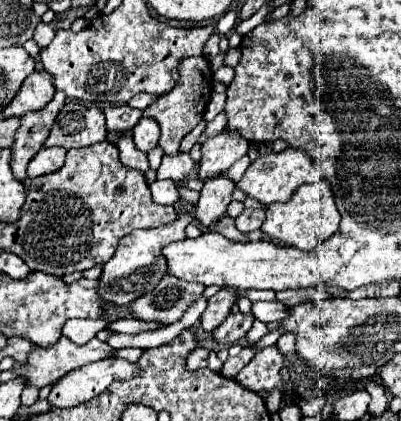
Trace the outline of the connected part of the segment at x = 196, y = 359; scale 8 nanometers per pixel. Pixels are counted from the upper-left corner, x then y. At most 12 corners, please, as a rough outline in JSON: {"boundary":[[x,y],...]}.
{"boundary":[[196,347],[186,359],[186,369],[206,367],[208,349]]}

